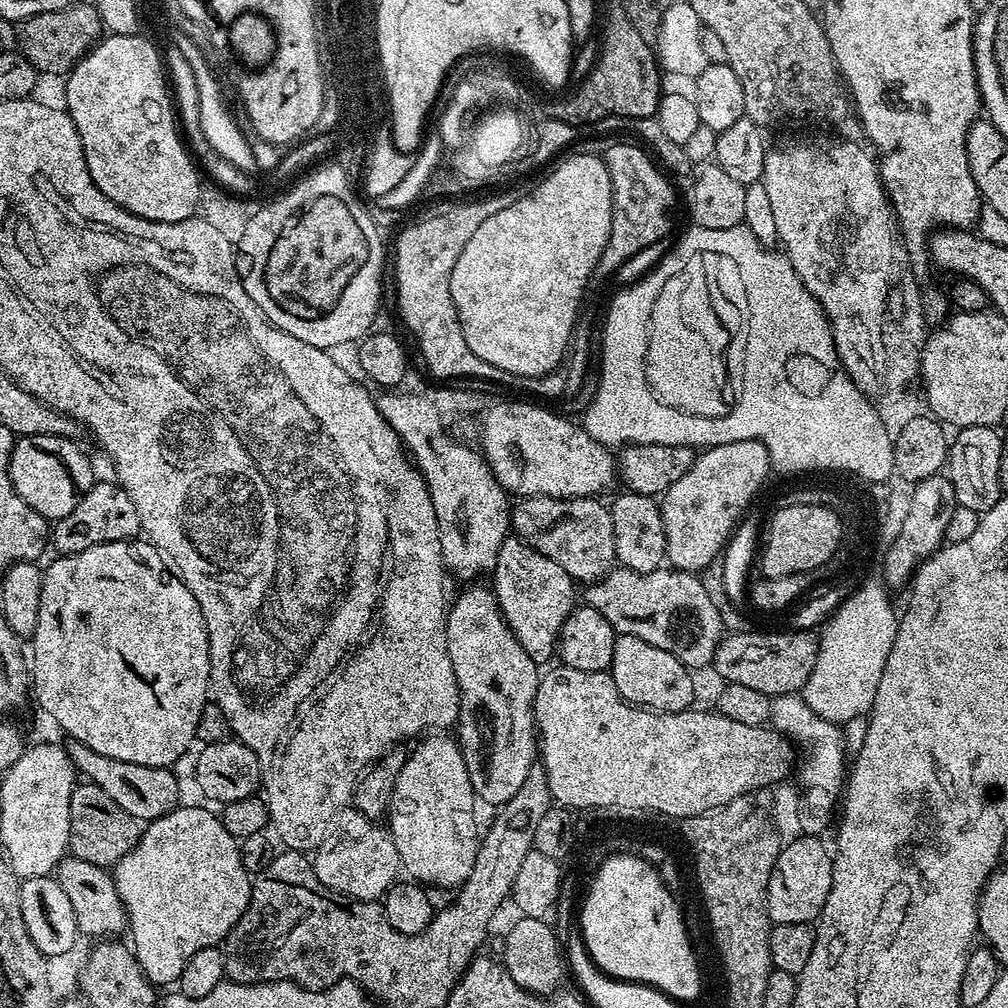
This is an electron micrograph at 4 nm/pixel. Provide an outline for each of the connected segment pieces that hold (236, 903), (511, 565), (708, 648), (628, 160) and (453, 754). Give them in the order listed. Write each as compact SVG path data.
M177 806L162 818L147 821L139 842L111 869L118 898L122 898L128 915L128 928L132 932L130 947L145 978L153 986L175 985L182 970L186 970L186 962L190 962L198 950L215 948L223 942L238 918L242 918L252 893L252 880L242 866L240 845L226 830L219 815L208 808L184 807Z
M515 534L509 535L502 542L496 565L490 569L491 576L492 593L496 596L500 612L510 626L514 638L518 638L522 650L530 654L535 664L547 665L547 660L557 655L562 626L578 604L578 588L574 579L566 570L562 570L558 562L532 549Z
M613 566L603 579L589 583L582 596L588 599L587 607L598 610L610 622L613 633L642 638L642 642L674 654L689 670L707 669L711 665L726 632L699 575L694 572L678 572L664 566L653 572L635 572Z
M612 144L602 152L604 165L612 179L612 229L601 254L606 273L608 268L617 272L624 260L653 246L671 233L676 192L667 180L669 177L658 167L657 161L645 152L636 144Z
M436 732L425 735L412 750L399 772L394 794L389 804L388 829L398 850L401 869L420 884L459 887L469 876L477 860L480 829L476 826L474 808L478 800L466 770L459 743L448 735Z

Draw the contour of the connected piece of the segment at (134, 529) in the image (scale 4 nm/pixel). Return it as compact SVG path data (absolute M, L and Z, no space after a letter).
M97 482L92 489L83 496L66 514L66 518L55 521L50 528L50 544L62 556L69 556L75 552L86 550L90 546L98 546L115 540L130 540L141 535L138 510L134 510L134 502L130 502L130 494L121 488L119 483L103 484Z

